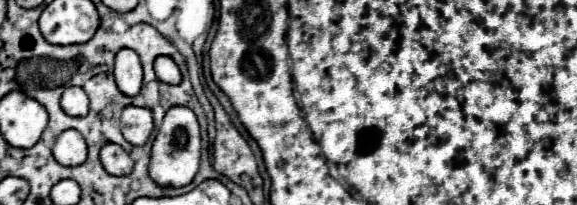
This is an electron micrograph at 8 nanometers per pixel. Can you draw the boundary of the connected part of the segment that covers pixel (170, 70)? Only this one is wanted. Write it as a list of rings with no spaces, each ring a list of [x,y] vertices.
[[[158,56],[154,60],[154,70],[156,70],[156,76],[158,80],[166,82],[166,84],[176,84],[180,82],[180,70],[176,66],[176,62],[170,58],[170,56]]]

